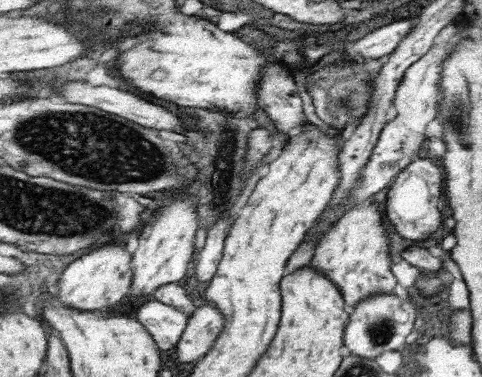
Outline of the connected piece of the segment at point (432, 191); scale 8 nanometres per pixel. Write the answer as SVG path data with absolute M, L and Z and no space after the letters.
M421 158L411 162L398 174L388 191L385 215L395 231L406 240L425 241L441 225L442 211L437 209L439 195L443 187L443 171L433 165L430 159Z

